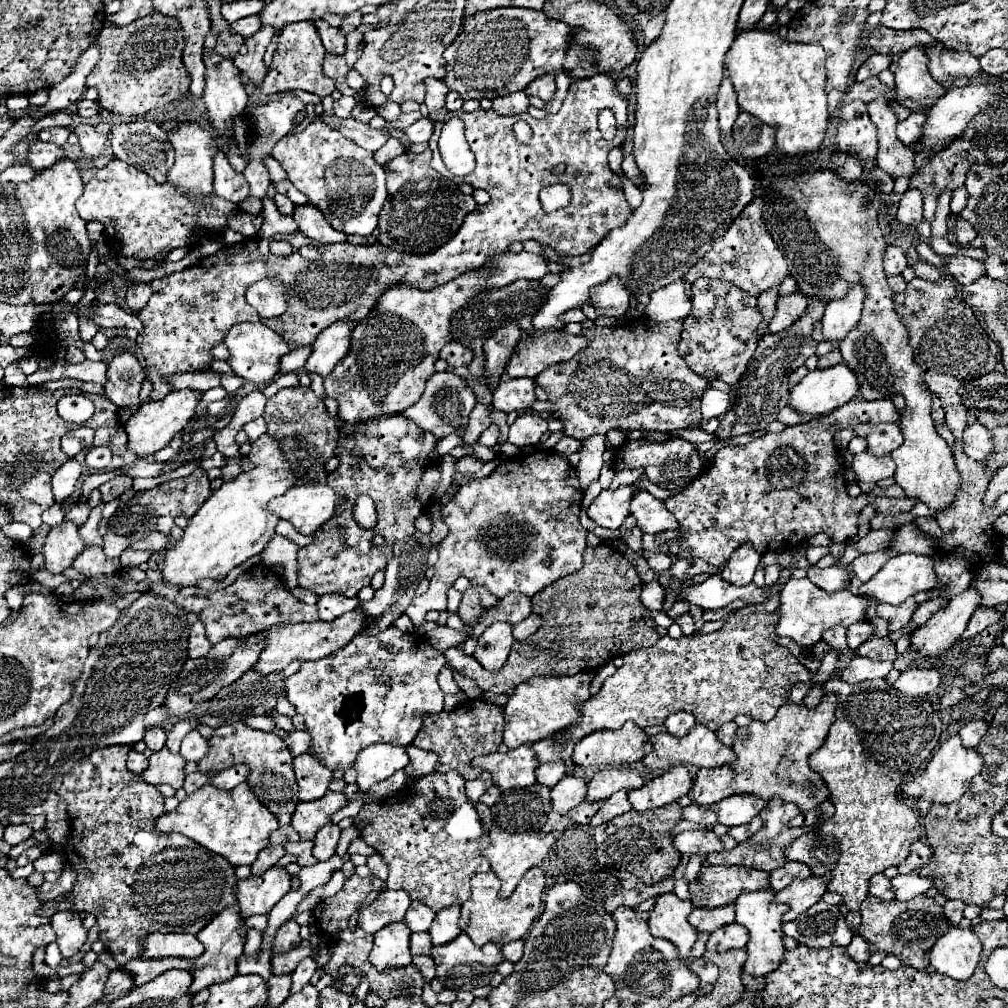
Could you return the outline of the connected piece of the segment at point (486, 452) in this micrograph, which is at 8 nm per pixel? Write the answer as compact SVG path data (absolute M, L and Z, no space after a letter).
M475 443L472 446L463 445L464 448L472 450L472 455L481 459L483 462L488 462L495 460L497 458L497 453L489 447L482 446L479 443Z

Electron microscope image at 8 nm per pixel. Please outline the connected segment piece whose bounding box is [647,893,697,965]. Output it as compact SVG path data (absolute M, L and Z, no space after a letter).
M663 893L657 897L657 901L649 913L649 919L647 919L651 935L671 941L677 947L679 959L685 965L691 965L687 955L689 955L693 943L697 941L697 931L687 921L691 911L693 911L691 901L679 899L675 893Z

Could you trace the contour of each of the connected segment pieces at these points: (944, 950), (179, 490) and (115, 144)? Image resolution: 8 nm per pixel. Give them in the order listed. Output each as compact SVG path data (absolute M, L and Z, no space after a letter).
M951 927L931 949L931 965L937 973L965 981L973 975L981 955L981 941L971 929Z
M195 469L189 477L167 481L151 491L141 491L135 499L153 515L193 517L209 497L209 491L211 487L205 471Z
M137 119L137 121L127 121L127 123L115 125L111 129L111 147L113 147L113 153L117 159L145 171L157 183L167 181L167 171L173 167L173 147L167 139L167 133L155 121Z

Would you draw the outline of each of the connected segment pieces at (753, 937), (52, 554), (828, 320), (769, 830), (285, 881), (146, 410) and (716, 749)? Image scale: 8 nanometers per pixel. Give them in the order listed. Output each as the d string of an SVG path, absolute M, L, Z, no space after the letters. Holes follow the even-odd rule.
M765 889L761 893L743 893L737 897L737 923L747 927L749 931L749 943L747 943L747 963L743 967L743 973L749 973L751 977L765 977L767 973L775 971L785 955L783 947L783 929L781 929L781 917L789 911L789 905L777 905L773 903L773 889Z
M63 521L61 525L53 527L43 543L43 555L45 555L45 567L51 573L61 573L67 567L71 567L73 559L85 549L83 539L79 537L79 531L73 523Z
M855 283L841 299L831 299L823 315L823 335L827 341L843 341L845 335L857 325L863 309L865 289Z
M769 799L765 809L761 811L763 827L753 837L743 841L739 847L731 849L731 851L721 851L721 853L707 855L707 861L711 865L745 865L745 867L755 867L755 869L761 869L761 871L767 871L767 873L773 871L773 869L779 869L787 863L787 859L785 859L787 845L791 845L801 833L813 831L815 827L825 823L825 819L833 817L833 803L829 799L825 803L821 803L819 807L821 807L821 819L817 819L817 823L813 823L813 827L789 827L789 819L797 817L801 813L801 809L795 803L785 803L783 799ZM767 815L771 815L771 817L767 817Z
M273 867L259 877L241 879L235 887L235 897L241 917L267 915L275 903L291 889L291 875L283 867Z
M179 389L169 393L165 399L161 401L147 401L139 407L137 415L133 415L133 419L129 419L129 423L125 423L125 433L129 437L127 447L129 451L133 451L137 457L147 457L157 453L159 449L167 447L171 443L171 439L185 429L185 425L191 421L197 403L201 401L201 393L193 391L193 389Z
M695 725L693 731L689 731L689 735L685 737L673 737L669 733L659 733L651 737L651 745L653 745L651 753L643 757L643 765L649 769L669 769L673 765L685 765L685 763L691 763L697 767L723 767L723 765L733 763L735 759L735 753L731 751L731 747L725 747L717 739L715 731L703 725Z

